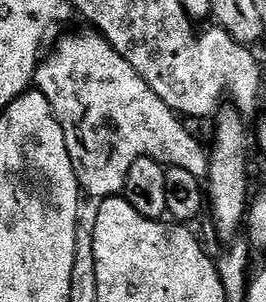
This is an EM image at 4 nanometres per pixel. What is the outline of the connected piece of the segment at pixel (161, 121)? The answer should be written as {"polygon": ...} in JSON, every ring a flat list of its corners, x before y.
{"polygon":[[93,30,85,31,89,32,77,32,74,36,63,37,64,35,62,35,60,39,56,41,58,44,54,46,53,53,51,53,50,56,48,53,48,55,38,63,35,77,36,91,42,92,47,98,47,102,51,102,53,117,59,122,59,126,63,126,63,138,67,138,67,154,71,154,71,166,75,170,77,181,81,183,82,193,84,193,86,197,97,196,96,198,116,196,124,193,127,170,131,168,131,162,135,162,140,156,150,156,151,159,158,160,163,166,179,167,182,170,187,170,188,173,193,174,200,182,204,181,209,174,209,152,207,151,206,145,204,148,204,146,185,129,186,121,182,119,178,113,169,109,167,102,163,102,159,98,159,94,155,94,155,90,151,90,151,86,147,86,147,82,143,82,143,78,135,70,135,66,131,66,131,62,127,62,127,58,123,58,118,54,118,52,105,41,104,36]]}

